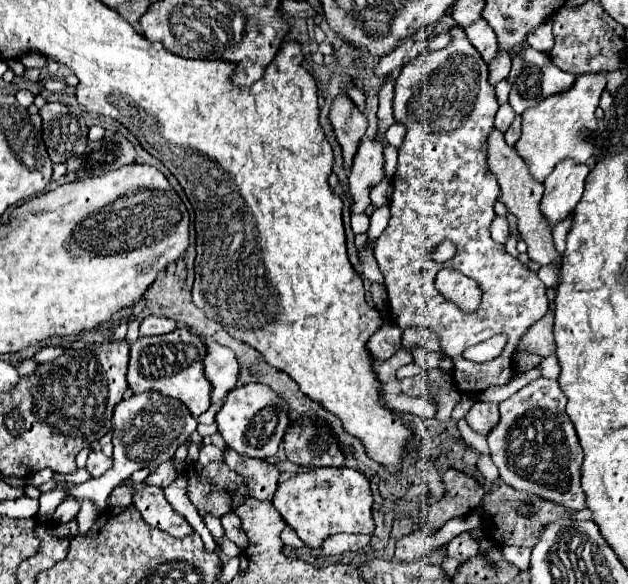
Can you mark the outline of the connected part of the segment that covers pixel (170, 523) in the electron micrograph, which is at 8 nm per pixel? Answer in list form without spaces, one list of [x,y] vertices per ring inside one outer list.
[[[126,480],[126,484],[134,486],[134,506],[150,526],[160,528],[172,534],[174,538],[184,538],[188,534],[194,534],[194,528],[188,524],[188,520],[168,504],[162,488],[132,484],[130,480]]]

